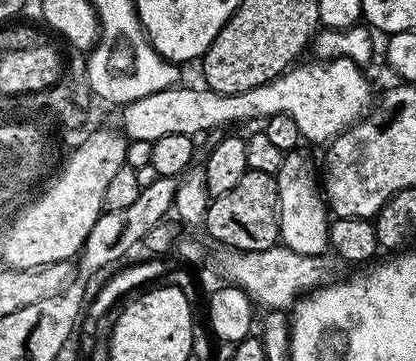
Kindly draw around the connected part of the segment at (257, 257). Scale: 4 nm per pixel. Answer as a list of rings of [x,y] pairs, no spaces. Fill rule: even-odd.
[[[280,243],[266,251],[228,251],[225,254],[220,261],[220,269],[225,277],[223,280],[243,289],[257,304],[264,304],[262,306],[265,310],[291,310],[305,293],[311,293],[338,277],[337,262],[331,256],[298,255],[292,249],[285,249]]]

